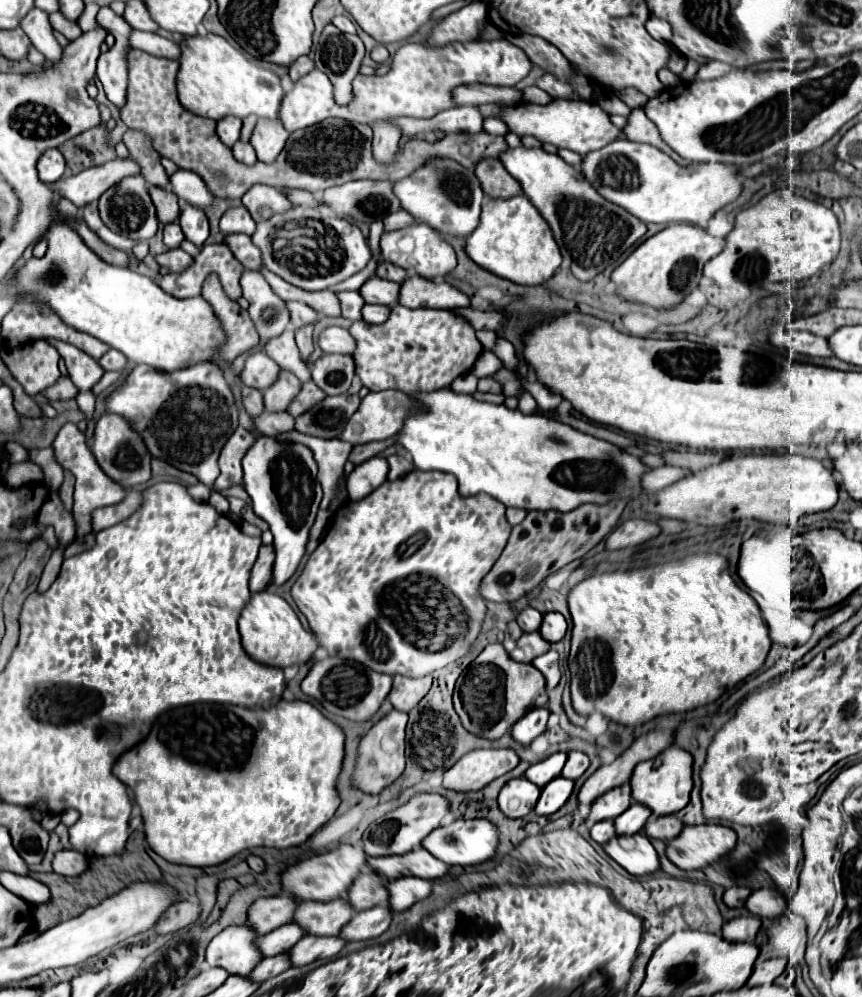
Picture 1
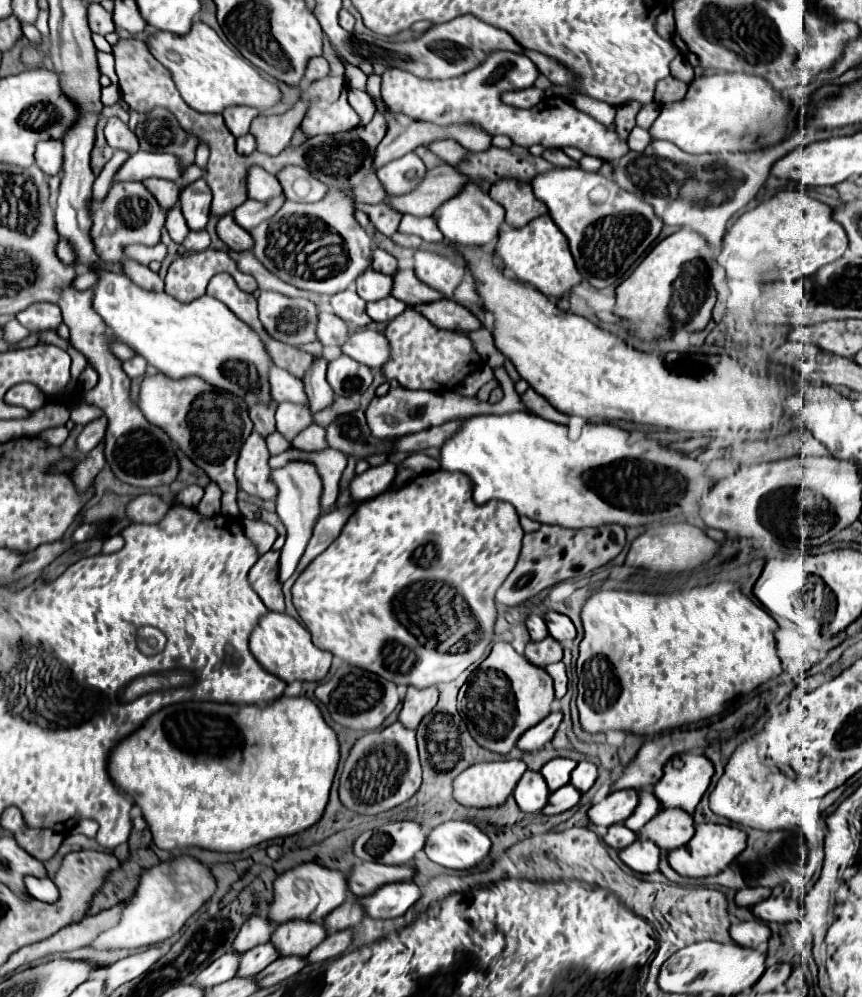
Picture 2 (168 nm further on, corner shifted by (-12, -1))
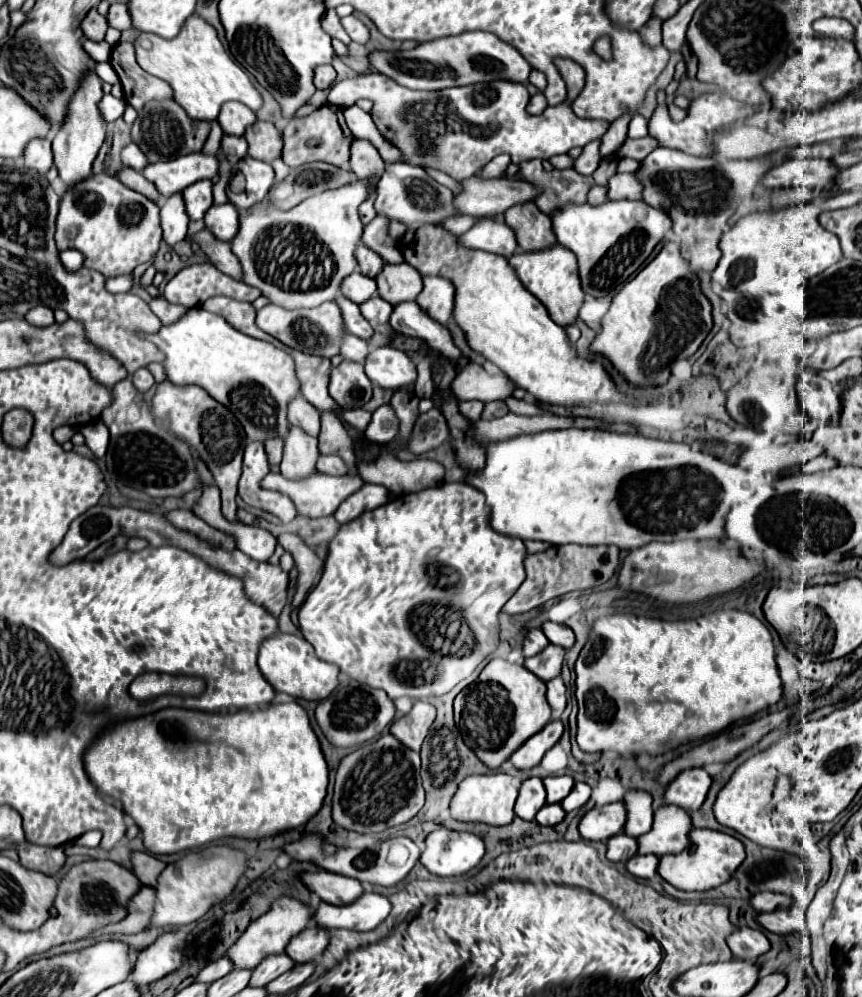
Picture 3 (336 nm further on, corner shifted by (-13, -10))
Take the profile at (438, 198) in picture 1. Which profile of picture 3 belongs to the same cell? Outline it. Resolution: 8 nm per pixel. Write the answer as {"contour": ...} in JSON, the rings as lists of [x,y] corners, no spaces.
{"contour":[[[481,220],[469,232],[459,236],[459,242],[467,248],[479,248],[503,258],[517,252],[517,238],[503,220]]]}

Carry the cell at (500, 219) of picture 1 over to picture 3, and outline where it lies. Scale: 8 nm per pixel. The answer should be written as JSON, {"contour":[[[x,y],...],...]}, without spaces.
{"contour":[[[557,244],[543,252],[515,254],[509,258],[509,264],[515,268],[521,284],[547,308],[553,322],[557,322],[559,326],[571,326],[577,322],[579,308],[583,306],[583,290],[579,284],[577,258],[573,256],[573,252]]]}

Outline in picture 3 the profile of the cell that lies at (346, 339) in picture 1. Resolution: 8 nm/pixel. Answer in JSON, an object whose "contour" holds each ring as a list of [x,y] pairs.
{"contour":[[[393,346],[373,350],[365,360],[365,372],[373,384],[379,384],[381,388],[393,392],[413,386],[417,380],[415,362]]]}

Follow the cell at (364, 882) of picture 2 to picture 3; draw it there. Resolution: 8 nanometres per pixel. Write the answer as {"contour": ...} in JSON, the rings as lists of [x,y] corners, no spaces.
{"contour":[[[325,870],[301,872],[299,878],[323,902],[329,902],[335,906],[355,902],[363,892],[359,880],[353,880],[353,878],[347,878],[341,874],[333,874],[333,872],[325,872]]]}

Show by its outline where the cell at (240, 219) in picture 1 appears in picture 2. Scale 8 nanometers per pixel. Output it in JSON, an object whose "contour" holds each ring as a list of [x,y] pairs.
{"contour":[[[276,197],[276,199],[270,199],[266,203],[248,199],[246,203],[242,203],[240,207],[236,207],[232,211],[232,217],[242,229],[252,231],[252,227],[258,227],[262,221],[270,219],[280,209],[282,203],[284,203],[284,197]]]}

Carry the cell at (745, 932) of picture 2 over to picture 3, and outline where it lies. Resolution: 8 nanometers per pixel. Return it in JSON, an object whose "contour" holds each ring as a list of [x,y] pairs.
{"contour":[[[737,928],[727,936],[727,946],[731,948],[733,958],[741,958],[741,960],[755,960],[757,956],[765,954],[771,946],[769,940],[765,938],[765,934],[761,930],[753,930],[753,928]]]}

